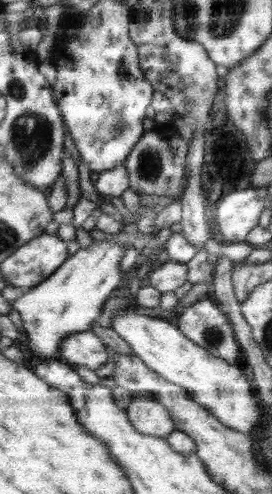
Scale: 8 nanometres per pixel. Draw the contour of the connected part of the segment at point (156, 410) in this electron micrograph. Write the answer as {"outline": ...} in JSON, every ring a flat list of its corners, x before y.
{"outline":[[147,397,134,399,126,410,128,420,137,432,167,439,177,429,163,404]]}

